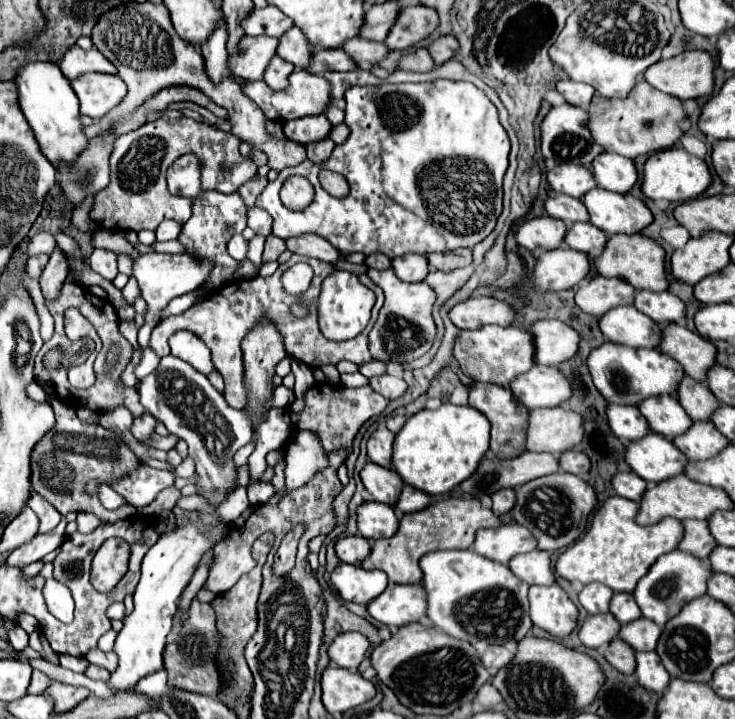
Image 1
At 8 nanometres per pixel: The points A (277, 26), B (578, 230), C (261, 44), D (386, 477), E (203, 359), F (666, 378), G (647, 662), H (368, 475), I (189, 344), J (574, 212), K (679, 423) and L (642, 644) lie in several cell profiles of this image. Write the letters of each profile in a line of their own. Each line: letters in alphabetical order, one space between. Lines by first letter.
A
B
C
D H
E I
F
G
J
K
L

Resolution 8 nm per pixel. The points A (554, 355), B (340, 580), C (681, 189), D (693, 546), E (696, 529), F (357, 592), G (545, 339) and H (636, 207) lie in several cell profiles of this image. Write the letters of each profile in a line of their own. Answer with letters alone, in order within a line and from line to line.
A G
B F
C
D E
H

